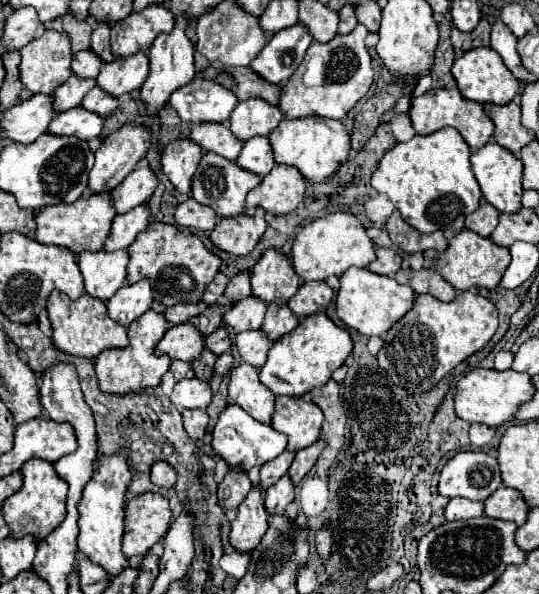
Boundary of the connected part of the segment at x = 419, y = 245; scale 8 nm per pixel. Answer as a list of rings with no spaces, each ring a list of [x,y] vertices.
[[[397,210],[389,216],[385,228],[387,228],[393,244],[405,254],[425,252],[429,248],[433,248],[437,252],[443,252],[447,248],[447,240],[445,240],[441,230],[431,232],[431,234],[421,234],[415,228],[411,228],[409,224],[405,224],[405,220],[401,218],[401,214]]]

